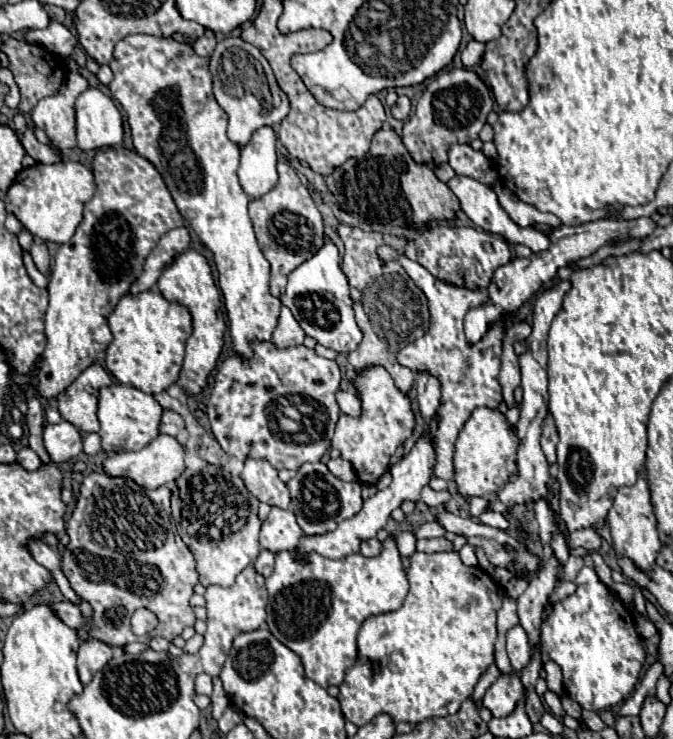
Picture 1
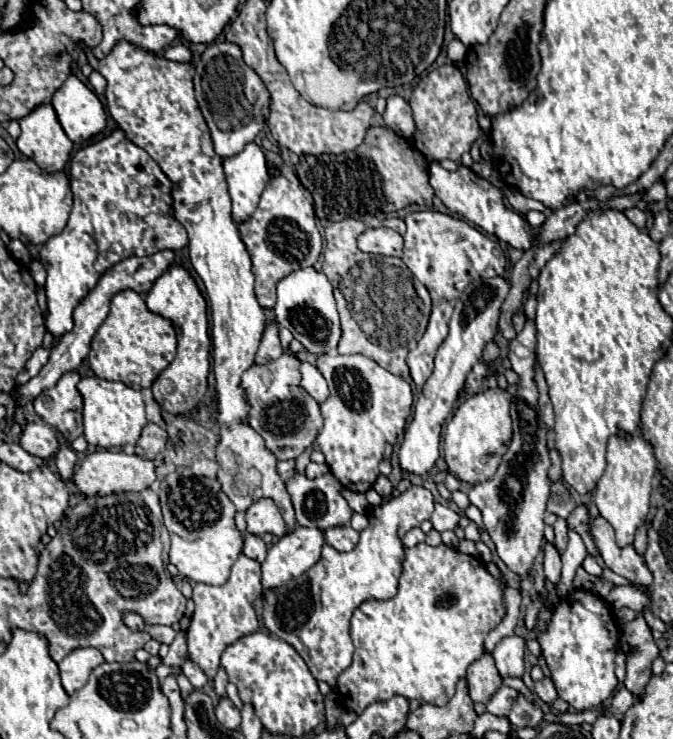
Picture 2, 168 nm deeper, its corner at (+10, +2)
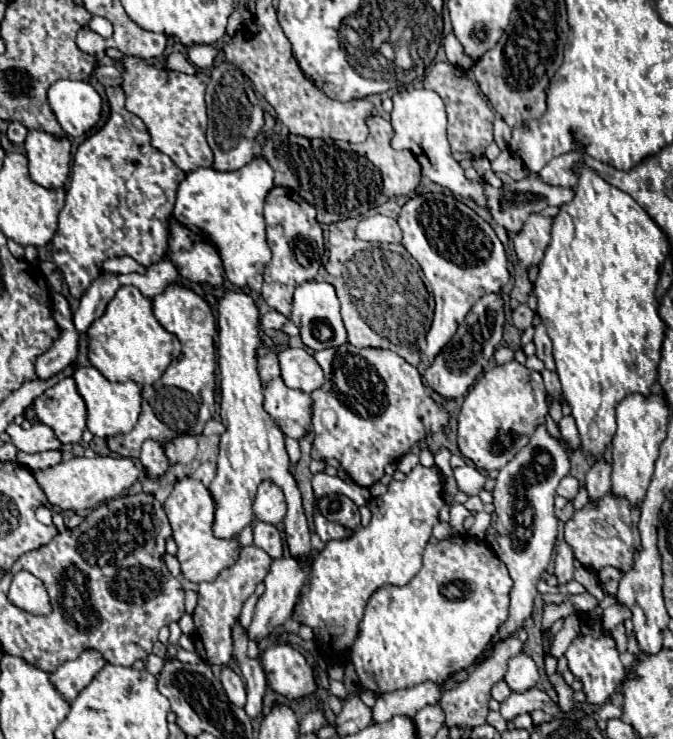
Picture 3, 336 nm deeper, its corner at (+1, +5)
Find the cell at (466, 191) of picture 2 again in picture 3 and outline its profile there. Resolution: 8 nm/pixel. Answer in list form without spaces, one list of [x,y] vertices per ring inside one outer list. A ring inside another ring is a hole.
[[[401,90],[393,94],[393,112],[391,112],[391,124],[395,128],[395,140],[393,148],[411,150],[417,156],[417,162],[421,164],[423,176],[433,180],[435,184],[443,186],[445,190],[461,196],[471,198],[477,206],[487,208],[487,196],[483,182],[467,180],[463,174],[463,168],[449,152],[449,142],[445,136],[447,128],[447,116],[445,116],[445,104],[433,90]]]

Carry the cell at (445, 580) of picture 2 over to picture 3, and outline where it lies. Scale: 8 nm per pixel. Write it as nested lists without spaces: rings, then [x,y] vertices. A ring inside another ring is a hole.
[[[451,536],[447,540],[441,540],[437,544],[427,544],[425,552],[423,552],[423,568],[415,574],[415,578],[405,584],[405,586],[383,586],[379,590],[373,592],[373,596],[369,598],[367,606],[365,606],[365,616],[359,624],[359,636],[351,648],[351,662],[355,666],[355,672],[359,676],[359,682],[365,690],[371,690],[375,694],[385,694],[385,692],[395,692],[395,690],[403,690],[403,688],[411,688],[415,684],[421,682],[437,682],[441,684],[447,676],[451,676],[451,672],[463,670],[469,664],[473,664],[477,660],[477,656],[481,656],[481,652],[487,648],[487,644],[491,642],[491,638],[497,634],[499,626],[509,618],[509,602],[511,602],[511,592],[513,588],[513,580],[505,568],[505,564],[495,556],[495,552],[487,546],[487,544],[479,544],[475,540],[469,540],[465,536]]]

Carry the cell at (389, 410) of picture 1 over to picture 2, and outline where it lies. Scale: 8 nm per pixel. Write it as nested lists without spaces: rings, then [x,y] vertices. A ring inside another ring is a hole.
[[[320,355],[316,361],[316,369],[324,375],[328,381],[330,395],[324,403],[320,403],[322,411],[322,429],[318,431],[312,449],[318,449],[326,457],[326,465],[330,467],[330,473],[342,483],[342,487],[358,493],[366,493],[376,477],[378,477],[378,465],[384,455],[386,443],[394,445],[398,441],[398,431],[404,431],[406,417],[412,411],[412,389],[408,381],[404,381],[398,375],[392,375],[390,371],[384,371],[376,361],[364,357],[364,355]]]

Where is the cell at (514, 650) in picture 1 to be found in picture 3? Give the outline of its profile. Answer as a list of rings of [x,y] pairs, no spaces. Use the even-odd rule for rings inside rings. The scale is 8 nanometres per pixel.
[[[521,652],[513,658],[509,658],[505,682],[509,684],[509,688],[513,692],[525,692],[525,688],[533,688],[537,684],[537,680],[539,680],[539,672],[537,672],[537,666],[531,656]]]

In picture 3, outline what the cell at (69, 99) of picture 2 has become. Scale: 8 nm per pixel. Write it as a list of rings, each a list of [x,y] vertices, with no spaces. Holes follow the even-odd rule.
[[[57,80],[49,88],[49,104],[61,128],[73,138],[93,130],[103,114],[99,92],[83,80]]]

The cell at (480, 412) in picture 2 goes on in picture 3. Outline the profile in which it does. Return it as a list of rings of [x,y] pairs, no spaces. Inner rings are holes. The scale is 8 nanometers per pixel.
[[[515,360],[495,366],[465,396],[459,412],[457,444],[461,456],[471,460],[479,470],[501,470],[527,442],[533,428],[545,420],[545,386],[539,372],[527,370]]]

